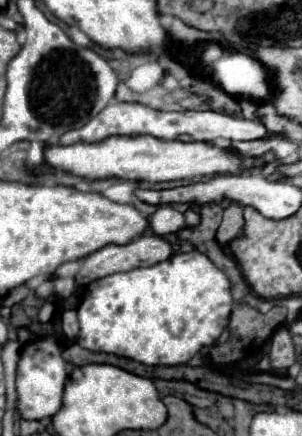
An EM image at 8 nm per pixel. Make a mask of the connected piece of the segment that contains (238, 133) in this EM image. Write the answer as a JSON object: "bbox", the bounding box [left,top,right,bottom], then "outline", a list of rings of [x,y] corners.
{"bbox":[60,101,286,145],"outline":[[[112,101],[104,111],[100,111],[92,121],[88,121],[80,129],[72,129],[72,133],[64,133],[60,137],[60,145],[74,145],[74,143],[100,143],[106,137],[114,135],[126,135],[126,137],[138,137],[138,135],[152,135],[162,141],[172,141],[178,135],[190,135],[194,141],[214,141],[218,137],[228,141],[254,141],[254,139],[286,139],[284,135],[276,135],[264,127],[260,121],[248,121],[244,117],[234,119],[240,115],[224,115],[214,111],[182,111],[182,113],[164,113],[156,111],[142,103],[120,103]]]}

